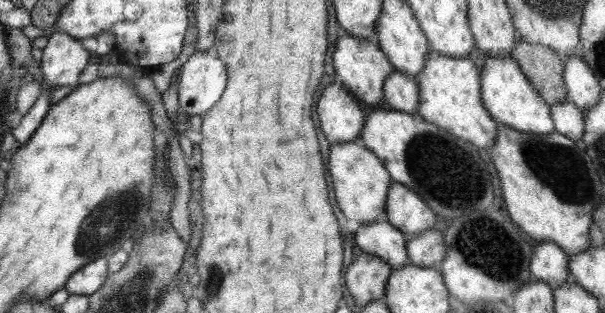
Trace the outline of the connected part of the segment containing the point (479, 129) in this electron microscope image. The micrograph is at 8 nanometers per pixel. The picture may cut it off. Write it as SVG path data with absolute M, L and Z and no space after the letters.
M429 48L425 67L415 76L420 89L420 102L415 114L429 124L437 125L457 138L469 141L477 148L491 148L495 139L495 121L481 104L479 70L467 57L448 57Z

